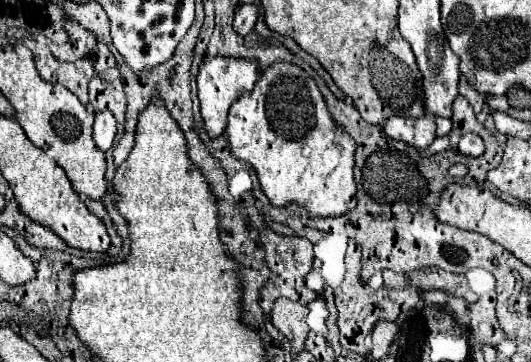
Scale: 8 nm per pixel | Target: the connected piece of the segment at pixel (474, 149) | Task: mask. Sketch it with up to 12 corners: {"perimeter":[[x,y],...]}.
{"perimeter":[[474,133],[462,135],[458,147],[468,157],[480,157],[484,143]]}

